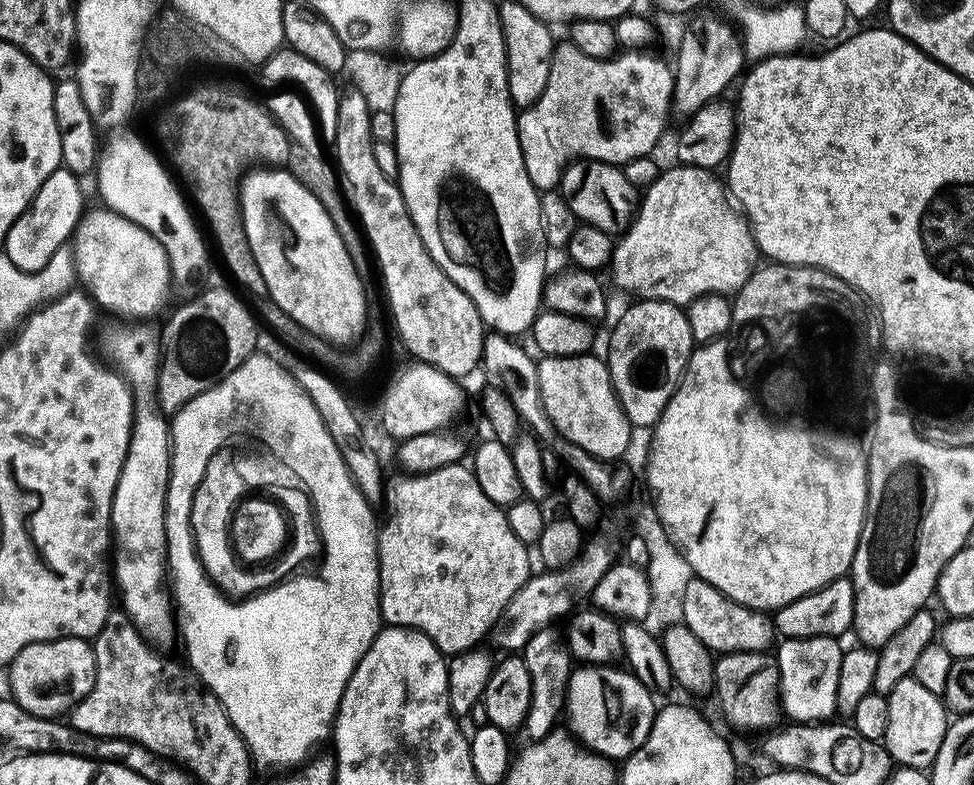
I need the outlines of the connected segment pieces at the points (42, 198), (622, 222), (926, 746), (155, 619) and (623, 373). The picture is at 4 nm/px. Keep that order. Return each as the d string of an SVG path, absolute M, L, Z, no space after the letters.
M54 174L46 178L30 206L12 223L7 238L2 242L4 255L10 258L14 266L27 273L37 272L46 266L53 254L67 243L84 210L84 190L79 177L72 177L74 190L48 190L48 182L52 178Z
M578 160L568 165L558 185L567 200L570 210L574 210L577 221L594 226L609 234L623 234L638 212L638 192L628 181L623 167L603 164L600 160Z
M911 678L898 682L894 690L889 692L888 705L890 718L886 722L886 734L883 745L888 749L893 761L905 768L927 769L934 761L942 746L942 738L950 723L949 713L941 697L930 694L926 686L921 686Z
M124 322L104 340L104 348L113 360L115 371L119 373L132 394L134 419L132 421L132 437L128 443L128 453L118 478L116 493L112 499L112 531L114 537L114 580L118 585L118 596L124 599L123 611L135 624L137 631L157 649L168 648L178 640L178 616L174 611L174 600L169 595L170 588L166 583L169 575L168 567L168 535L164 525L164 513L168 502L168 478L170 475L170 424L158 411L156 385L160 375L162 348L158 336L140 322Z
M641 299L621 314L608 340L606 363L608 373L612 375L612 389L629 422L637 429L651 429L660 419L680 385L693 351L690 322L683 307L665 300Z

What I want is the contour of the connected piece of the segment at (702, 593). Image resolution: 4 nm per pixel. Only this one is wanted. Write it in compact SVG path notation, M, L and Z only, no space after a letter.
M693 578L686 586L681 610L685 626L716 654L768 652L778 636L773 617L767 611L734 602L726 594L722 594L722 590L699 578Z

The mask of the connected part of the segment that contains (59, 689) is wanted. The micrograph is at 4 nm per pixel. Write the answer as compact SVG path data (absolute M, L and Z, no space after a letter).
M62 636L59 640L42 640L23 648L18 655L12 659L6 675L12 683L11 699L15 700L20 707L31 712L34 716L45 718L60 718L71 713L80 700L90 694L96 677L96 650L87 639L79 636Z

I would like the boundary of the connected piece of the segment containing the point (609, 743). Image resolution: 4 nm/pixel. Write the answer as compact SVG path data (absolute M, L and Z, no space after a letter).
M616 666L581 667L580 676L578 672L578 674L568 677L566 689L566 716L568 712L576 738L585 747L591 748L600 756L608 757L613 762L623 761L640 749L642 742L646 742L646 738L650 734L658 711L657 705L652 705L653 693L648 692L646 686L642 686L642 682L638 677L632 675L631 671L619 672L618 668Z

